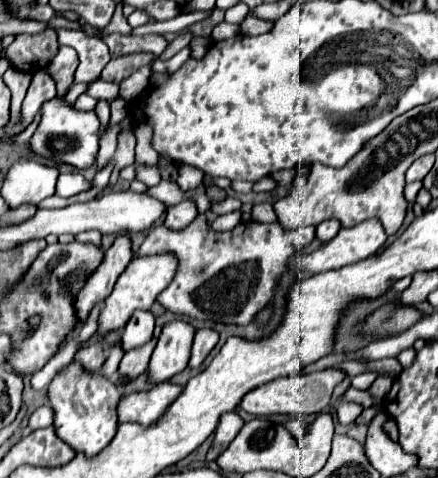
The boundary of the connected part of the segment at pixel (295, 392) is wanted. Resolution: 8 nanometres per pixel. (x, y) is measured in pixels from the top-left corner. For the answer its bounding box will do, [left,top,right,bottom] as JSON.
[241,369,345,415]

